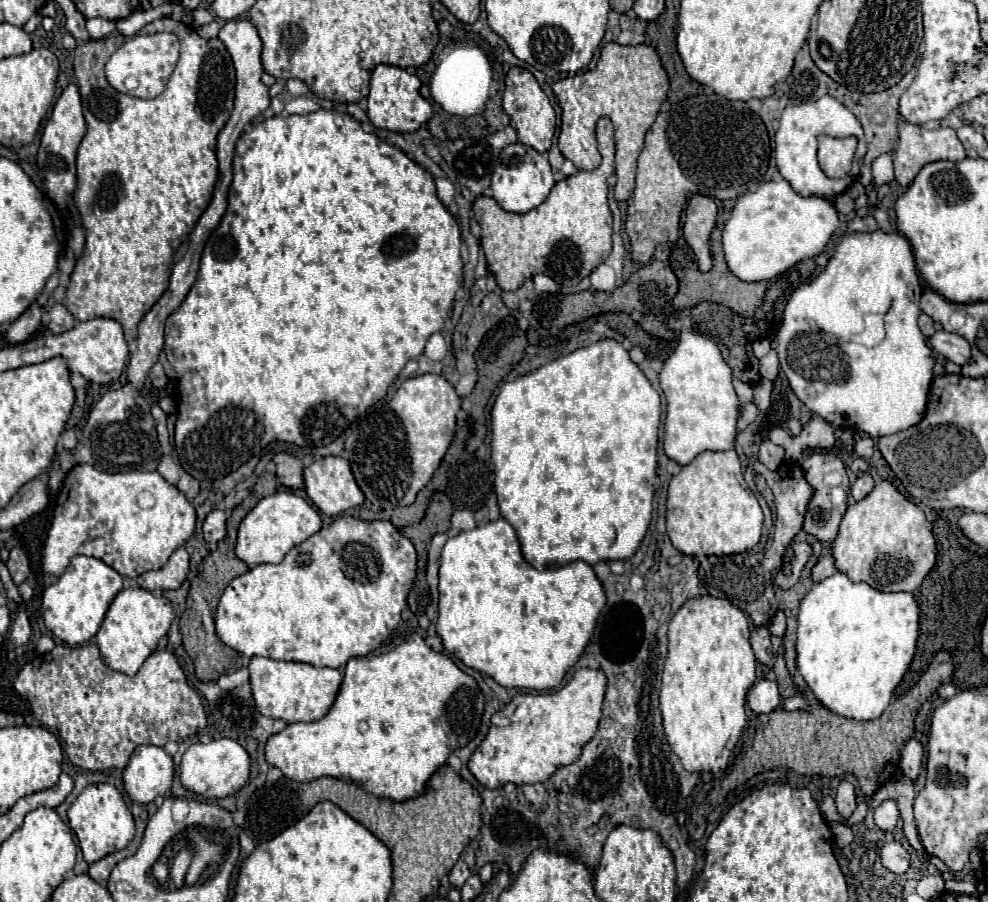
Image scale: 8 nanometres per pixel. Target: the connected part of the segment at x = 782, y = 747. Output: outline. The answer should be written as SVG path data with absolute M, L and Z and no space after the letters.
M938 652L934 656L930 668L924 672L924 676L918 680L918 684L902 698L892 702L884 714L876 720L868 722L858 722L858 720L848 720L842 718L828 708L824 708L810 690L806 690L806 702L810 710L796 710L796 712L786 712L782 708L756 716L750 726L752 726L752 744L746 746L743 753L743 768L746 779L750 779L754 774L778 768L778 766L788 766L798 774L806 776L840 776L842 774L854 774L860 782L860 790L866 796L872 796L898 768L900 760L900 750L908 738L914 734L914 720L928 698L934 690L938 690L940 684L948 682L954 674L954 662L948 652Z

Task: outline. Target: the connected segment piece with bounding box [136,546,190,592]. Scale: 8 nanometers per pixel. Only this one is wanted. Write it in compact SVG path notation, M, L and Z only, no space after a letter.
M180 546L168 560L166 566L162 566L156 572L144 572L138 576L138 586L150 592L164 592L164 590L176 590L182 586L190 570L190 558L184 546Z

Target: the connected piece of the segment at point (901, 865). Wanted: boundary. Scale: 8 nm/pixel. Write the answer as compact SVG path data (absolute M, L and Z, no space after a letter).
M900 842L884 844L880 856L882 856L882 864L894 874L904 874L910 868L910 854Z

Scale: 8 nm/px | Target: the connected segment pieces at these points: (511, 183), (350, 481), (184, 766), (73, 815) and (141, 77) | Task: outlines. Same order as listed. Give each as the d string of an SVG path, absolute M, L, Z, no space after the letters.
M520 142L510 144L502 150L492 176L492 192L494 192L492 196L504 210L516 212L516 214L530 212L532 208L540 206L546 200L552 186L554 186L554 178L552 178L550 164L540 152Z
M340 456L316 458L314 464L304 468L306 494L326 516L338 516L364 502L348 460Z
M220 738L208 744L192 744L182 756L180 764L180 780L188 790L194 790L204 800L218 800L238 792L250 776L250 756L232 738Z
M108 782L86 786L84 792L76 798L76 802L70 806L68 820L70 820L72 830L78 836L84 858L90 864L108 856L108 854L112 854L112 852L116 852L116 850L126 848L134 838L132 812L128 810L120 790L114 784L108 784Z
M170 32L158 34L136 34L124 42L106 64L106 78L112 88L118 92L136 96L136 98L156 98L164 92L168 78L172 76L180 54L180 42Z

